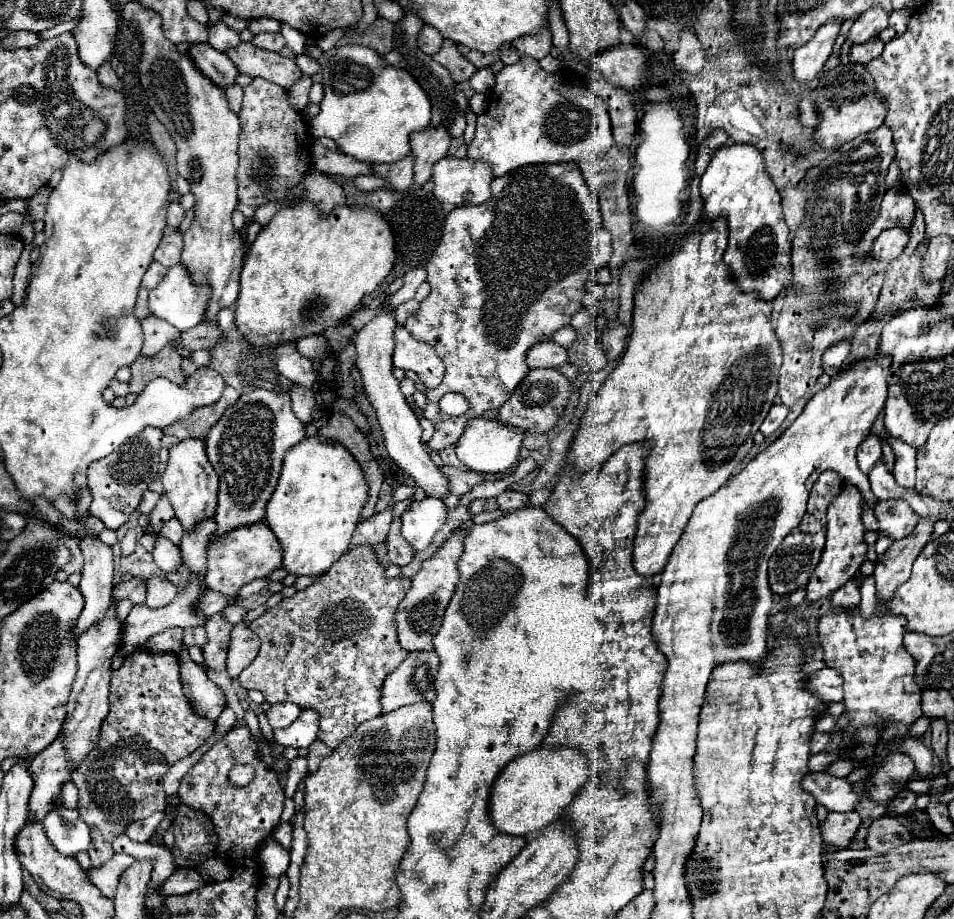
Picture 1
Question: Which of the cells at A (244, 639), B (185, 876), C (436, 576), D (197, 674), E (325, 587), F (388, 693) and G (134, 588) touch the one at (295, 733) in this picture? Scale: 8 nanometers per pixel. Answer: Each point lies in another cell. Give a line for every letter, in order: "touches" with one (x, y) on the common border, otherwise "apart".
A: apart
B: apart
C: apart
D: apart
E: touches (318, 720)
F: apart
G: apart

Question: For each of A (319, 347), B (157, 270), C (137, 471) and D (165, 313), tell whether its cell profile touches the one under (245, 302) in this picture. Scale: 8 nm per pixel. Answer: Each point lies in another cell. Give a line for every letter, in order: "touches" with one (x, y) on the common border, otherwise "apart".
A: touches (309, 335)
B: apart
C: apart
D: apart

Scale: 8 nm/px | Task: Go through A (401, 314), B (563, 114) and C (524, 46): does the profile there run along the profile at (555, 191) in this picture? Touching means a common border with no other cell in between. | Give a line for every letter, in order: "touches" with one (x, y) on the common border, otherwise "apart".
A: touches (411, 313)
B: touches (536, 164)
C: apart

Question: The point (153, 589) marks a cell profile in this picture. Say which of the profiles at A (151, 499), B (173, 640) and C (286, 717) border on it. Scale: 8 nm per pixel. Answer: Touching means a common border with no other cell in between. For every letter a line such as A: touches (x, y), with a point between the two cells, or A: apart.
A: apart
B: apart
C: apart

